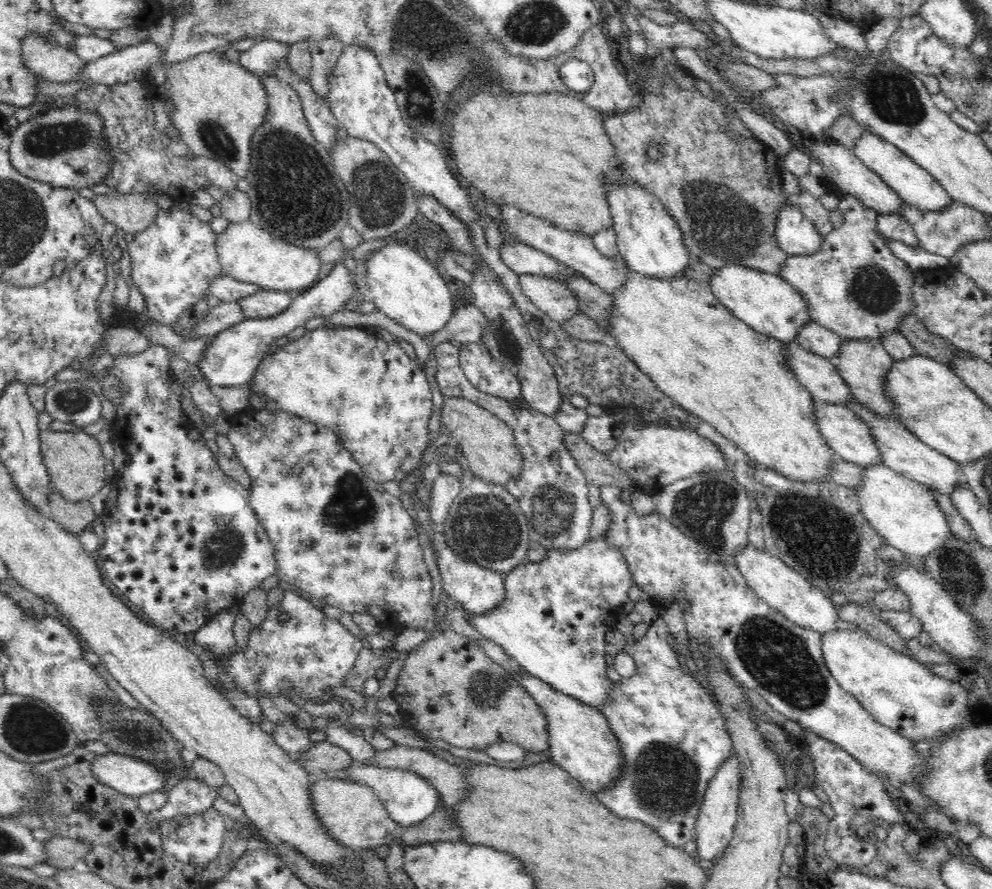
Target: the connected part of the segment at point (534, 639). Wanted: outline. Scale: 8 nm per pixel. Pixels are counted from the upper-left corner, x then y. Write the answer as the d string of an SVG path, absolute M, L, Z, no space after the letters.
M602 535L600 538L586 539L586 542L584 542L580 548L571 551L547 549L545 557L542 560L534 562L529 561L527 564L520 563L513 571L507 572L503 577L504 589L506 589L506 600L504 600L498 608L494 608L492 612L488 612L488 614L482 614L482 616L481 614L470 614L470 618L467 618L467 623L472 625L476 631L482 634L483 638L502 647L504 653L510 656L510 659L514 659L526 673L530 673L532 676L550 683L556 690L559 690L572 698L578 699L583 703L601 710L609 701L609 690L613 683L608 679L606 673L606 670L608 670L608 664L606 664L607 653L604 649L607 645L606 632L612 631L616 627L618 614L621 614L624 603L629 599L628 591L634 582L632 573L630 573L630 569L628 569L628 563L626 563L626 559L624 559L622 552L616 549L612 543L608 543L606 537Z

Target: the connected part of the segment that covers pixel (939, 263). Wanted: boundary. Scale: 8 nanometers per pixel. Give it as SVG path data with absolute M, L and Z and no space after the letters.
M886 238L885 242L890 247L890 251L900 260L906 262L914 272L919 270L936 270L938 267L946 267L949 264L948 257L934 255L888 238Z

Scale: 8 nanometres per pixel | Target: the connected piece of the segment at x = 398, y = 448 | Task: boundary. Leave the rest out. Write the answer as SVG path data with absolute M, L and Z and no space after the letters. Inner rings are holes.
M318 327L315 330L306 331L303 336L294 341L288 341L282 348L280 347L276 353L269 353L265 356L265 359L258 365L252 380L248 386L251 388L253 395L260 393L264 395L267 400L274 400L280 410L289 412L296 416L300 416L307 421L320 423L328 427L332 432L338 435L338 438L342 441L344 448L350 452L355 461L366 471L366 474L370 476L372 480L376 482L390 482L390 480L396 480L401 484L405 484L407 489L411 491L423 489L423 472L422 469L426 466L426 462L418 469L421 462L421 456L424 454L429 444L432 444L434 435L429 432L429 422L432 416L432 391L426 381L426 375L422 371L423 367L419 366L408 354L398 345L398 342L392 343L392 341L386 342L380 339L376 335L370 335L366 328L362 327ZM408 474L420 476L421 482L416 486L408 484Z

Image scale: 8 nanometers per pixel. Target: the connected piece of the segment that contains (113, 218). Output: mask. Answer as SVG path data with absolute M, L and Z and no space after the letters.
M113 192L96 195L91 201L106 221L114 224L118 230L133 235L146 230L161 209L144 193Z

